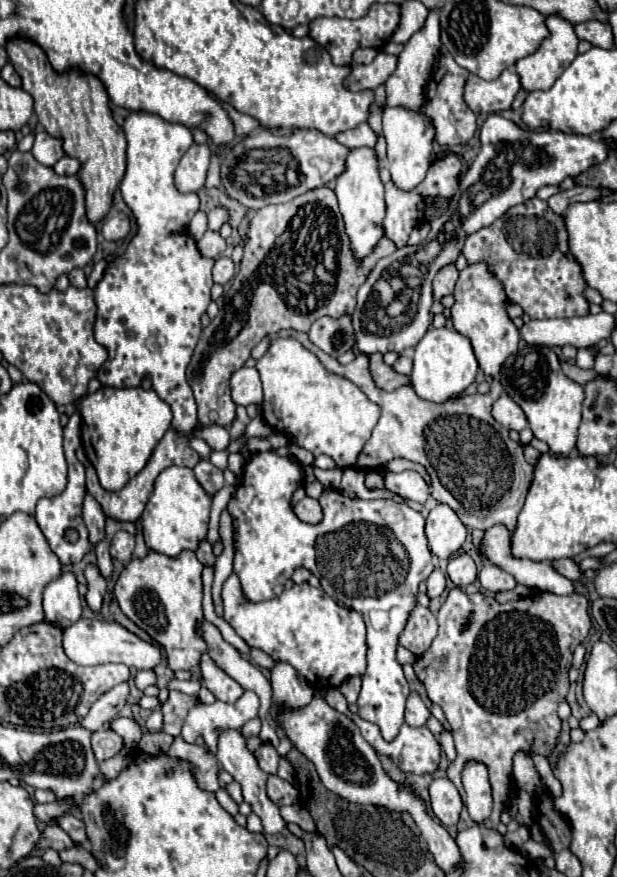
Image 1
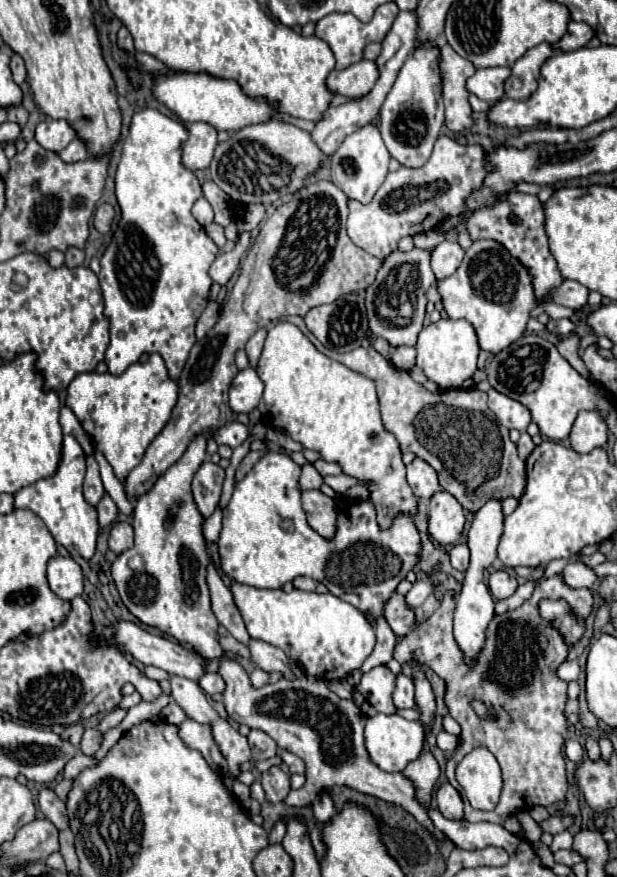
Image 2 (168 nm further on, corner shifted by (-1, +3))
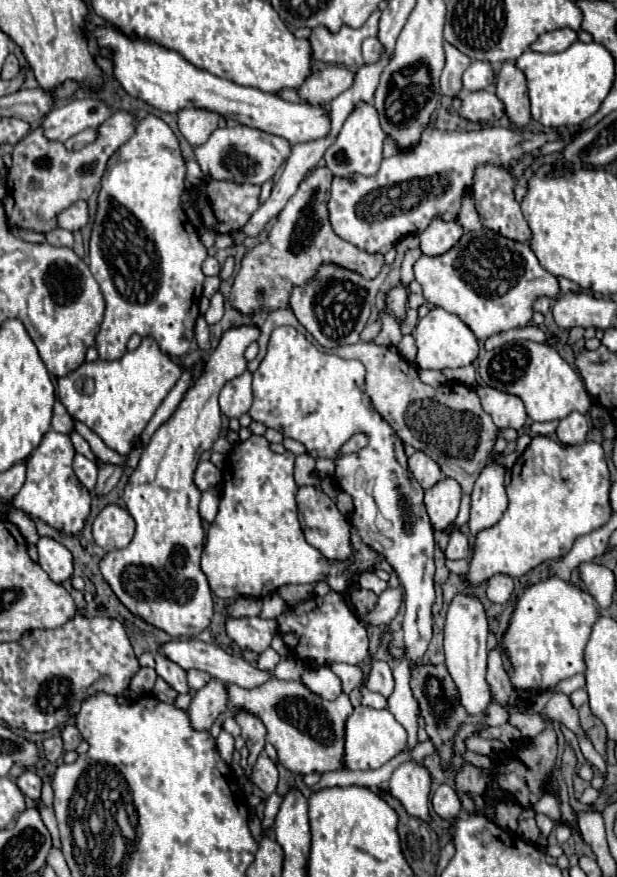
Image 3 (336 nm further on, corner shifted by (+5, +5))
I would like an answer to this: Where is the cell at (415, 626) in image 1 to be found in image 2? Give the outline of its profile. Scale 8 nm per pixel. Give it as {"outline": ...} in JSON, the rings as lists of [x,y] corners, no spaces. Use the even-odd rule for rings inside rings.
{"outline":[[[393,593],[385,603],[385,621],[395,635],[405,637],[407,633],[411,633],[411,629],[415,629],[415,611],[407,605],[403,595]]]}

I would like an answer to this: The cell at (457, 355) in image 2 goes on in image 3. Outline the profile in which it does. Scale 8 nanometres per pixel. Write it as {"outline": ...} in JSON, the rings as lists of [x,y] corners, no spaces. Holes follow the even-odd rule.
{"outline":[[[433,307],[423,319],[419,319],[413,337],[419,347],[419,353],[415,359],[415,365],[419,369],[439,369],[439,371],[445,367],[459,369],[459,367],[471,365],[479,355],[479,343],[473,331],[457,315],[451,315],[441,307]]]}

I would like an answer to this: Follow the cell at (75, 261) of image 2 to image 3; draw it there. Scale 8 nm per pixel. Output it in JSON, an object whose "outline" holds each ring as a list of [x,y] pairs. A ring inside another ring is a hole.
{"outline":[[[53,229],[53,231],[49,231],[47,235],[45,235],[45,239],[51,243],[51,245],[55,245],[55,247],[61,247],[61,245],[65,245],[65,247],[73,247],[73,233],[71,231],[65,231],[65,229]]]}

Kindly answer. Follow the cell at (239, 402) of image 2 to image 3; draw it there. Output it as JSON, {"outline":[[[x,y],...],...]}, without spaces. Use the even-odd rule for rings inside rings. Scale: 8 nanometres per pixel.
{"outline":[[[245,371],[243,375],[231,379],[229,383],[225,383],[225,387],[219,393],[219,405],[221,405],[221,413],[231,417],[241,417],[243,413],[249,411],[253,401],[253,393],[251,393],[251,371]]]}

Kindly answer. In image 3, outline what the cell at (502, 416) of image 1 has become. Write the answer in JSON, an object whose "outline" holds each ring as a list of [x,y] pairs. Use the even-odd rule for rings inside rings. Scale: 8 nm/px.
{"outline":[[[489,385],[477,387],[477,395],[481,399],[483,409],[493,417],[493,423],[497,427],[521,429],[527,423],[527,413],[525,413],[523,401],[519,397],[497,391]]]}

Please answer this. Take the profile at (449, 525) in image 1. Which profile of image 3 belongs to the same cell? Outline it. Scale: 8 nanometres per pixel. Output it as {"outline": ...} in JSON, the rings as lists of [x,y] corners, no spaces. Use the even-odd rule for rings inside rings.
{"outline":[[[443,477],[429,491],[425,491],[425,507],[435,531],[441,531],[455,521],[459,501],[461,501],[461,487],[455,479],[449,477]]]}

